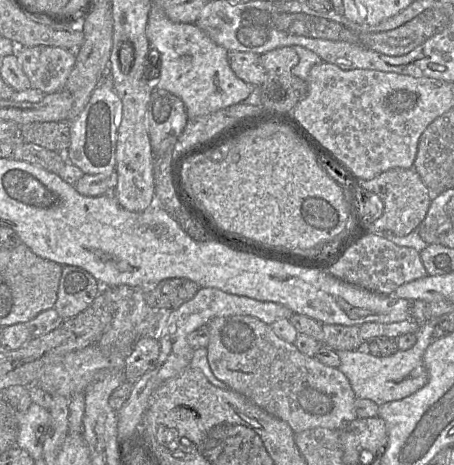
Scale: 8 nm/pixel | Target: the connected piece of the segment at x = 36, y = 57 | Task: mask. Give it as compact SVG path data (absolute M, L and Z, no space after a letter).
M45 45L19 47L16 55L32 88L45 95L64 89L76 62L75 51Z

